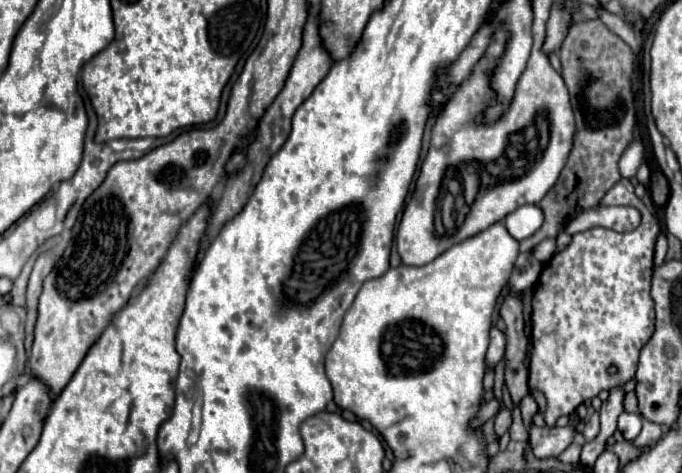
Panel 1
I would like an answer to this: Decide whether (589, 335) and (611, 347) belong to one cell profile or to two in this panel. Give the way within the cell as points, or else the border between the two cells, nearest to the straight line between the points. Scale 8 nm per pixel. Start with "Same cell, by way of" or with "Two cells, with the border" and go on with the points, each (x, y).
Same cell, by way of (604, 347)

